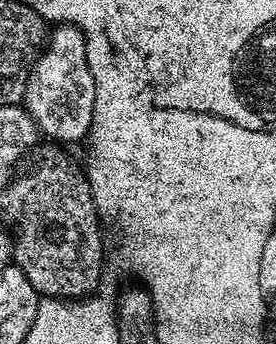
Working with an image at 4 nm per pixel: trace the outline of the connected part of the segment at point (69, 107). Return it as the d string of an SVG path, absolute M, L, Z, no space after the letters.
M64 23L59 28L57 34L55 32L46 40L45 46L40 50L36 60L31 64L27 72L27 84L23 90L23 98L21 100L22 106L27 108L27 112L35 118L35 123L38 124L40 132L44 136L52 135L55 139L60 139L63 143L75 143L86 136L88 128L91 127L91 121L93 119L93 97L95 96L95 82L93 81L93 73L89 73L89 61L87 60L87 42L83 36L83 30L80 27L75 26L74 23Z

